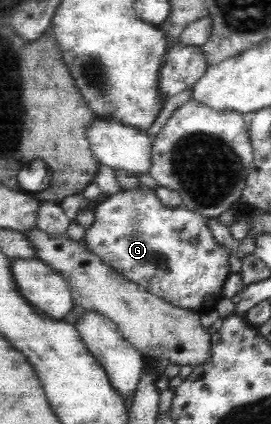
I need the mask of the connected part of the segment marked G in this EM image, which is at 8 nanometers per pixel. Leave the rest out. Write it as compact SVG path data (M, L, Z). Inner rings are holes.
M140 184L136 188L118 188L94 210L94 222L84 232L85 247L98 255L106 266L111 266L122 278L130 279L139 287L182 309L203 314L214 310L224 298L222 288L232 273L228 264L230 252L218 244L208 226L209 217L188 210L184 206L164 206L154 188Z

